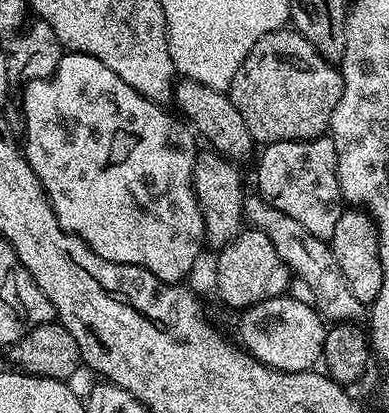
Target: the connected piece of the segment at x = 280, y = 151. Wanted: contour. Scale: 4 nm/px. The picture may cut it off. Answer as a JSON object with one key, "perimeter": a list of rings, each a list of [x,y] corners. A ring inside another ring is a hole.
{"perimeter":[[[324,136],[311,141],[280,141],[264,146],[260,153],[256,158],[259,196],[271,207],[283,211],[283,215],[291,215],[295,223],[303,223],[316,237],[332,238],[335,223],[339,223],[343,212],[341,188],[337,182],[337,152],[332,140]]]}

